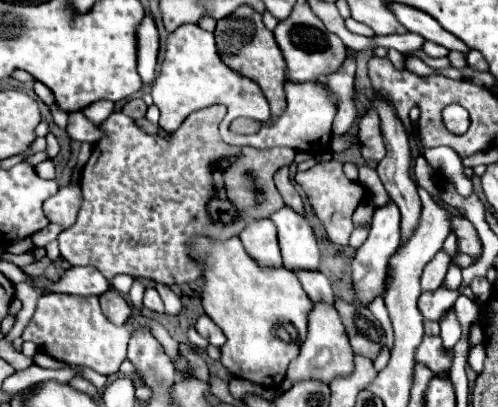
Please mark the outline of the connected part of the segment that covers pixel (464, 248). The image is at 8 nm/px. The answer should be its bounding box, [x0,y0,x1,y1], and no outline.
[450,214,482,262]

